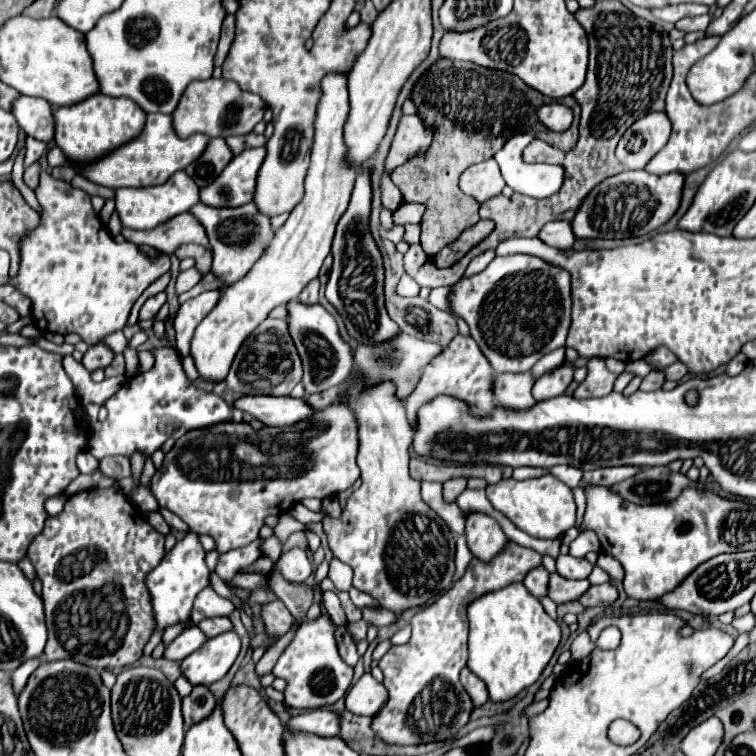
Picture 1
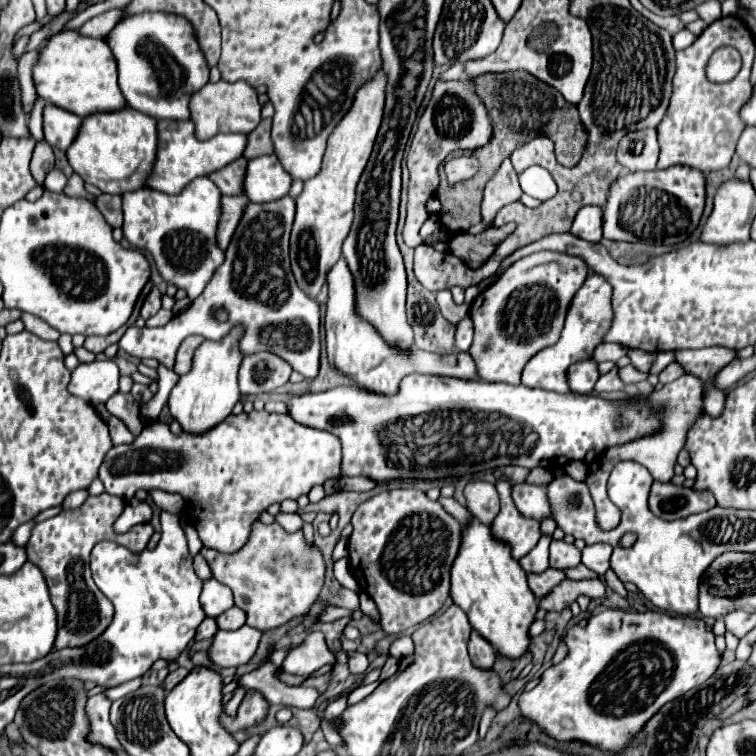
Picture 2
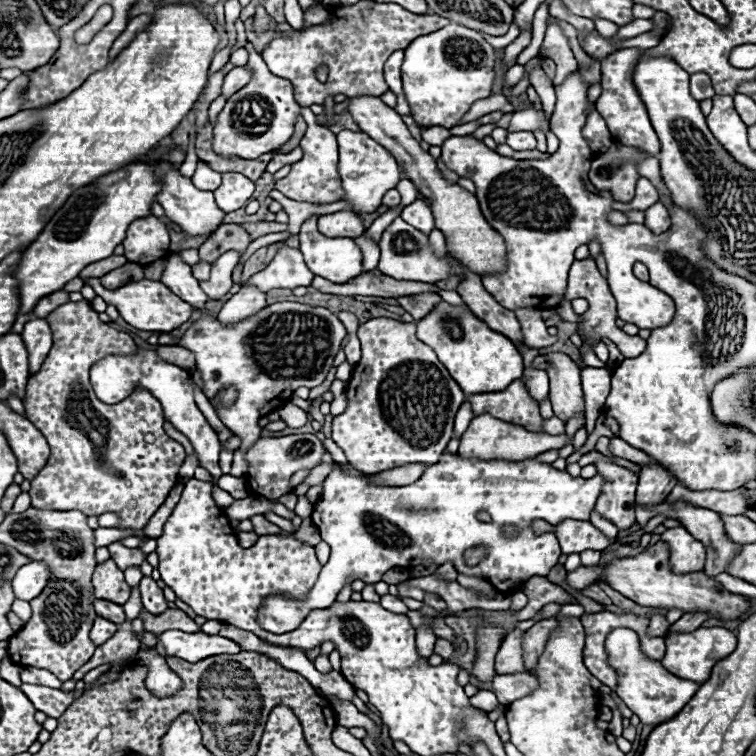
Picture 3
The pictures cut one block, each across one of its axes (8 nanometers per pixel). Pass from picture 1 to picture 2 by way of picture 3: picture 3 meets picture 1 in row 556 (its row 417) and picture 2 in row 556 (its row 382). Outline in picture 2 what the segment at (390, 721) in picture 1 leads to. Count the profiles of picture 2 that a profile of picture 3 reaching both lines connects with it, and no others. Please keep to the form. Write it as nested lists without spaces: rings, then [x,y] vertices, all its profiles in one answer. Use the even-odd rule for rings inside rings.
[[[506,480],[496,482],[496,490],[500,496],[500,514],[492,522],[492,536],[510,546],[512,558],[520,560],[526,556],[540,538],[540,524],[536,520],[526,520],[518,516],[514,502],[510,502],[510,484]]]

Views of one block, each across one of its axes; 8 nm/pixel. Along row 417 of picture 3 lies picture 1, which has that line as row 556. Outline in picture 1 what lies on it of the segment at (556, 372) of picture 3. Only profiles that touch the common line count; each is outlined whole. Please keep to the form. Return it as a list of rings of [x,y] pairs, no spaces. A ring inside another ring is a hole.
[[[570,554],[556,558],[556,572],[564,578],[588,578],[592,564],[586,558],[574,558]]]

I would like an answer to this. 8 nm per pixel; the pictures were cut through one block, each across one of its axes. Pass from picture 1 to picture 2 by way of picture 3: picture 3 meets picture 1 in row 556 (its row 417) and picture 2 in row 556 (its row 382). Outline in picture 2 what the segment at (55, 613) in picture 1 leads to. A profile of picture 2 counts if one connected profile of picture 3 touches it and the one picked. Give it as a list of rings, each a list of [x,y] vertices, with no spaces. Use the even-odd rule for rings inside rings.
[[[110,494],[88,496],[88,500],[76,510],[64,510],[54,518],[48,518],[32,528],[32,536],[26,544],[26,554],[32,564],[40,568],[48,584],[50,600],[58,614],[56,650],[82,648],[104,634],[114,616],[112,602],[98,590],[90,574],[90,552],[102,540],[114,540],[126,546],[130,552],[142,552],[148,546],[154,528],[150,524],[136,524],[124,534],[114,532],[116,518],[124,512],[124,500]]]

